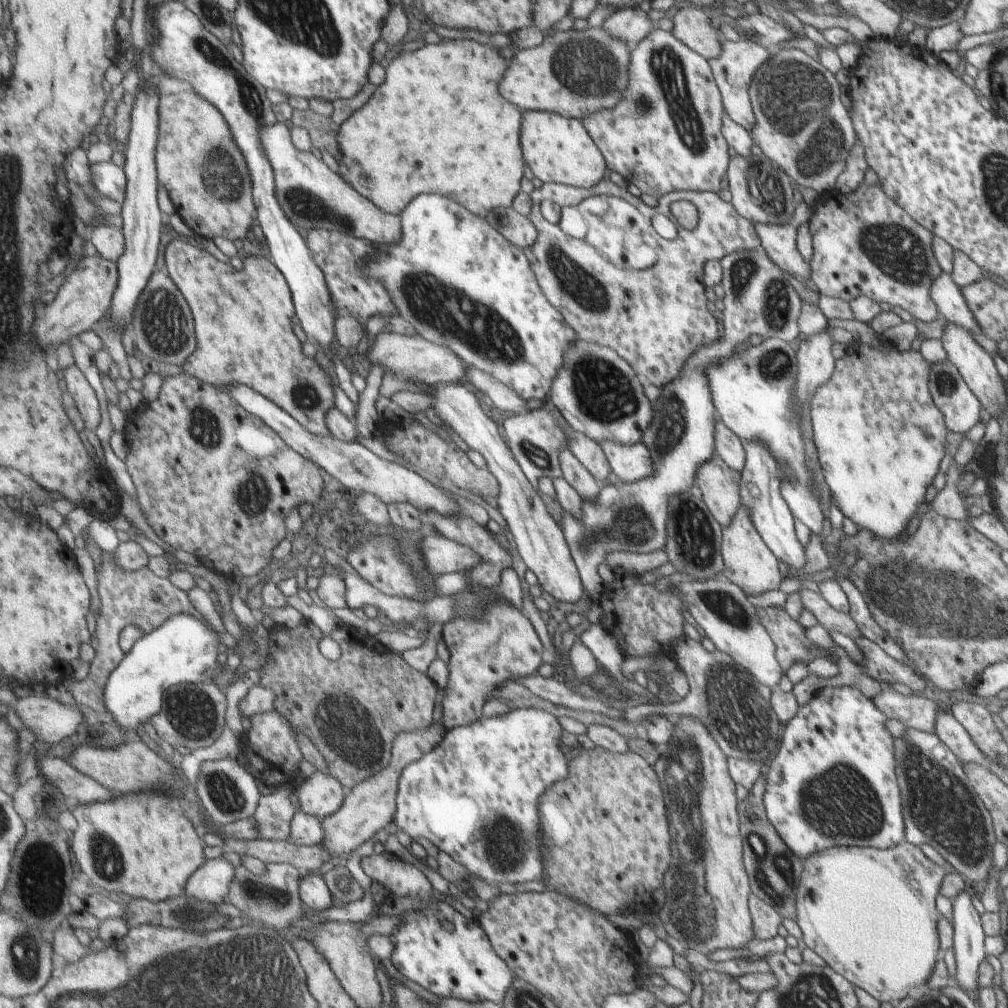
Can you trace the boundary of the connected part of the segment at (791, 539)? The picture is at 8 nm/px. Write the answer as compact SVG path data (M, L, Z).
M744 442L742 446L745 456L744 466L739 476L739 492L737 492L737 494L739 494L739 506L743 506L743 508L749 512L749 518L751 518L751 522L756 528L757 534L760 534L764 543L768 544L769 550L781 560L783 567L797 568L797 572L801 573L801 568L805 566L805 554L803 554L804 547L799 544L795 537L791 508L785 503L784 498L781 498L780 482L775 460L773 460L771 452L769 452L765 446L761 446L759 442Z

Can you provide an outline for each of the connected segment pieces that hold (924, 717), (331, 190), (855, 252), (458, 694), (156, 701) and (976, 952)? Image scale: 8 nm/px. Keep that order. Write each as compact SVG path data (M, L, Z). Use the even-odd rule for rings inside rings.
M889 684L884 685L884 690L881 689L881 692L870 700L876 704L877 710L884 712L885 718L899 720L906 728L934 733L935 716L937 712L945 712L945 708L923 696L903 696L889 688Z
M277 122L271 126L263 126L261 142L265 144L266 154L274 169L277 198L281 207L287 218L304 235L311 230L325 228L345 232L355 238L365 238L373 244L383 246L391 246L400 241L402 231L398 216L379 210L313 152L297 150L287 124Z
M859 184L853 192L843 194L833 190L817 196L810 206L809 234L811 234L812 254L808 261L811 270L811 285L819 295L839 298L849 302L856 297L865 296L874 302L885 302L891 310L899 311L905 318L923 323L935 318L942 319L936 303L929 294L933 278L942 273L933 256L931 231L921 227L894 200L881 190L879 185Z
M493 598L479 606L481 618L451 618L441 628L441 638L449 652L447 671L449 680L441 699L441 722L444 730L469 726L482 718L483 698L491 694L501 682L529 676L541 663L541 642L529 620L509 602Z
M179 612L167 618L153 633L141 638L114 671L105 690L105 706L115 722L121 728L135 731L161 712L165 694L173 686L210 682L217 677L217 646L221 644L218 640L221 633L207 616Z
M969 890L952 898L952 948L955 958L955 981L962 990L976 994L977 968L987 955L983 948L985 935L981 930L980 916L973 909Z

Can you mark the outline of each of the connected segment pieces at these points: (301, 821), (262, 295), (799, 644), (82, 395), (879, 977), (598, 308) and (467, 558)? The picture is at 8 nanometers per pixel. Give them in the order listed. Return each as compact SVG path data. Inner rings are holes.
M297 810L292 818L291 838L288 842L293 842L297 846L316 846L322 844L323 840L325 840L323 818Z
M182 237L170 242L165 258L171 279L185 296L197 324L197 350L185 360L182 371L217 389L221 389L224 383L247 383L293 416L305 430L320 436L332 436L327 426L327 414L336 408L336 379L331 369L321 368L315 358L309 359L303 354L303 342L297 338L291 320L291 316L295 316L291 288L274 262L261 255L251 256L243 261L241 270L235 270L230 264L217 260L213 254L189 244ZM231 342L243 342L235 344L239 346L237 356L231 354Z
M756 608L757 620L765 628L765 632L775 646L775 657L782 674L785 670L801 660L803 664L815 660L815 658L825 658L829 662L835 663L837 656L833 647L825 650L818 647L813 642L803 636L803 627L799 622L787 616L784 608Z
M71 366L64 370L64 380L66 390L75 402L75 406L81 415L84 428L87 430L97 430L101 422L101 402L97 398L97 392L85 377L85 374L77 368Z
M902 841L892 848L884 850L868 848L867 846L831 846L831 848L825 848L821 852L815 852L811 856L803 858L801 862L802 869L798 883L794 887L794 921L801 932L801 938L805 947L819 956L825 962L826 966L831 968L831 972L843 976L853 987L857 986L863 989L878 1003L889 1002L893 1005L906 998L907 992L911 988L923 986L927 982L929 974L932 974L933 964L939 963L937 961L937 950L939 950L939 946L937 946L937 934L939 931L935 930L935 924L937 924L935 896L937 896L941 880L945 876L945 870L941 866L933 864L931 860L927 860L919 848L915 848L913 844L908 844L906 841Z
M609 179L601 180L591 188L571 188L571 186L560 183L543 183L542 186L533 189L530 193L531 208L526 217L536 228L536 241L534 245L523 249L522 252L527 254L531 272L535 274L543 296L549 300L549 304L555 310L559 310L561 316L569 318L569 328L575 332L575 336L584 342L597 342L601 346L611 348L632 367L637 375L641 376L642 380L659 389L659 386L668 385L677 376L679 368L683 368L685 360L699 346L713 344L717 338L721 338L722 322L718 322L717 314L713 314L713 310L709 310L709 294L705 294L705 287L709 286L703 284L703 266L709 260L720 261L721 258L737 250L759 248L761 240L757 238L757 226L753 226L751 220L740 215L730 202L723 202L716 193L674 191L657 199L657 206L651 212L661 214L669 219L677 229L677 236L673 240L656 237L654 246L656 258L655 264L651 268L623 270L623 268L615 268L611 262L604 259L601 252L595 250L593 246L589 246L586 241L567 236L565 232L561 232L559 226L549 224L539 214L541 200L555 203L560 208L563 206L577 207L582 199L598 195L617 196L635 208L641 206L640 198L631 196L625 186L621 188ZM680 200L692 203L697 209L697 224L693 230L685 230L679 226L669 210L669 205L672 202Z
M438 533L425 536L419 542L419 552L429 574L434 577L450 572L461 573L479 562L477 552L473 552L469 546L443 538Z

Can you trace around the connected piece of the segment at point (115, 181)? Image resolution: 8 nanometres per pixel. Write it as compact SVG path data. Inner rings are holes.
M102 161L91 165L91 174L93 174L93 182L97 184L95 188L101 190L103 197L123 205L128 193L128 175L124 168L111 161Z

